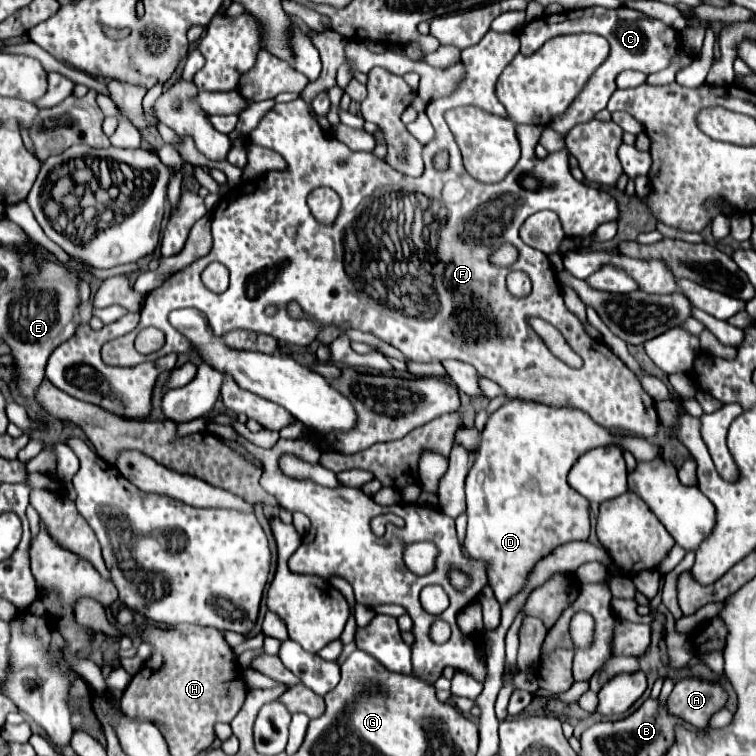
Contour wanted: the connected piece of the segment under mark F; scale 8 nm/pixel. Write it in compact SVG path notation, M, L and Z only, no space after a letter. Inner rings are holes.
M488 31L478 45L462 51L468 79L464 79L450 97L428 103L426 107L426 115L436 129L436 141L424 147L426 171L418 179L390 169L386 161L370 153L350 151L338 139L326 137L312 121L302 99L276 103L248 139L280 151L288 163L286 169L240 183L222 195L214 207L210 253L170 275L158 289L150 291L142 303L138 327L120 339L108 341L102 347L102 359L110 365L132 367L144 361L156 361L168 353L186 355L194 351L194 343L168 321L170 311L185 307L204 313L216 337L224 337L234 329L246 329L272 335L286 345L310 345L316 339L318 327L308 319L292 319L288 315L286 305L296 301L302 311L316 317L318 323L372 333L400 349L412 361L442 363L446 359L458 359L470 363L482 377L496 381L508 399L580 409L608 431L644 439L654 437L660 429L654 399L646 395L636 375L630 373L604 341L596 341L586 333L584 325L568 311L556 275L548 275L550 261L546 254L524 245L518 235L526 217L542 209L552 209L558 213L568 237L590 237L602 223L618 219L614 197L570 175L570 153L566 147L548 153L548 157L540 161L534 155L534 147L542 127L534 125L518 127L522 157L506 179L492 185L474 181L462 167L460 149L446 125L444 113L460 105L476 105L496 115L504 113L496 97L496 81L518 49L516 33ZM438 151L450 153L446 171L434 167ZM526 175L536 177L540 187L534 191L524 189L520 183ZM316 187L330 187L342 199L340 217L332 227L320 225L306 205L306 197ZM372 199L396 199L398 203L402 199L402 213L390 213L386 225L376 225L378 205L382 205L382 201L374 203ZM436 203L446 213L436 213ZM398 225L408 229L400 231ZM504 241L520 249L520 259L508 269L496 269L488 261L490 247L498 247ZM212 261L226 265L230 271L230 287L220 295L206 289L200 281L202 269ZM510 271L524 271L530 277L532 291L526 297L516 297L508 291L506 275ZM270 303L278 307L274 317L264 315L264 307ZM464 309L468 309L468 319L478 313L478 317L482 321L488 319L490 325L474 321L474 325L468 325L468 331L462 329L460 315ZM530 317L540 317L554 325L584 359L584 365L572 369L552 355L548 345L530 327ZM150 325L166 325L166 345L156 353L140 355L134 349L134 339Z

